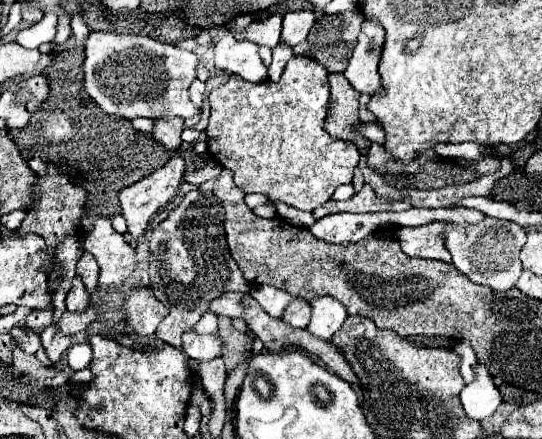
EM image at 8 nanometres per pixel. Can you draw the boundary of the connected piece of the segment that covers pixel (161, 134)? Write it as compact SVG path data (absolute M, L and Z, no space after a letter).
M156 118L152 136L166 150L178 150L182 144L180 138L182 130L184 130L184 118Z

